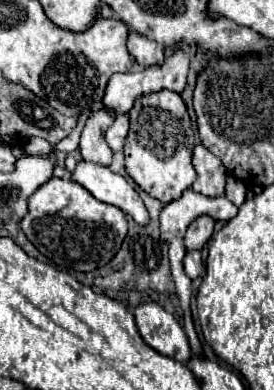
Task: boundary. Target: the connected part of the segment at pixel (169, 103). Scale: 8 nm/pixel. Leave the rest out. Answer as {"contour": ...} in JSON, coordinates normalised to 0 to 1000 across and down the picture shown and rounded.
{"contour":[[[588,228],[573,238],[515,244],[493,254],[471,295],[471,346],[456,356],[456,433],[464,449],[551,505],[595,526],[646,510],[712,464],[712,433],[697,423],[697,387],[712,346],[675,264],[653,238]]]}

